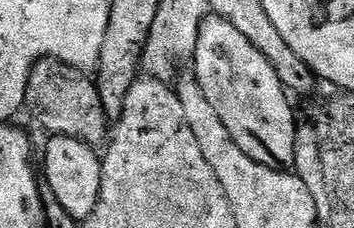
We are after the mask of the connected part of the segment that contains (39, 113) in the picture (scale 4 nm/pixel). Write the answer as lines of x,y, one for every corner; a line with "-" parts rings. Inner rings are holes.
51,57
34,65
32,75
29,76
24,107
28,113
30,111
34,120
47,129
47,134
56,137
80,139
85,145
98,147
112,133
112,122
100,99
97,82
83,70

